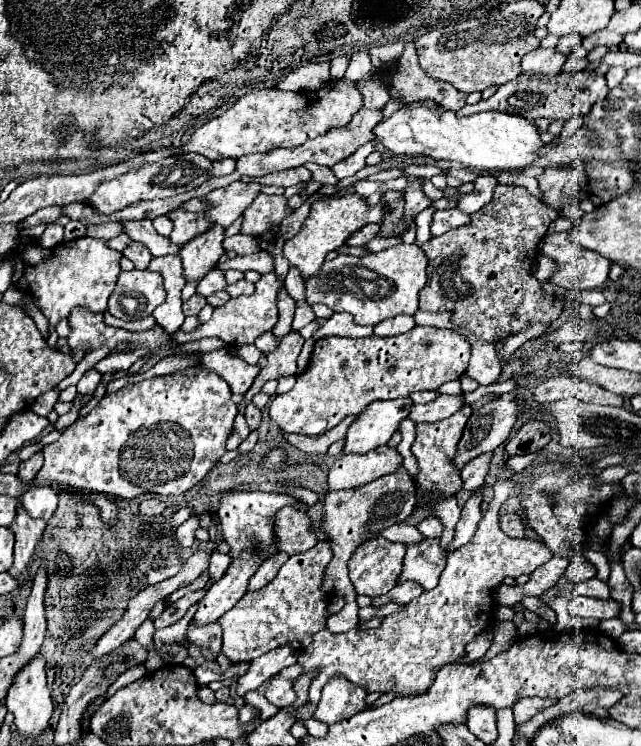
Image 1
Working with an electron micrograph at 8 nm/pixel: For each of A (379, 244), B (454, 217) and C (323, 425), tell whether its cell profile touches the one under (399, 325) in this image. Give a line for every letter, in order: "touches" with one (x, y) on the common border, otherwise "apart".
A: apart
B: apart
C: touches (395, 335)

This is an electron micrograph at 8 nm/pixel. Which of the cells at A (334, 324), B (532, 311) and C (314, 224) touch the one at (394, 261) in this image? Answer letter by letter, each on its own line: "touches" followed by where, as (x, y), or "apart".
A: touches (353, 319)
B: touches (426, 276)
C: touches (318, 274)

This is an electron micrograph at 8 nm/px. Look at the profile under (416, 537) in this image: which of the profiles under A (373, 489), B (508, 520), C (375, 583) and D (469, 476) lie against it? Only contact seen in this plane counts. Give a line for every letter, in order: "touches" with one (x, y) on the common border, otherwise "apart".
A: touches (390, 525)
B: apart
C: touches (392, 540)
D: apart

